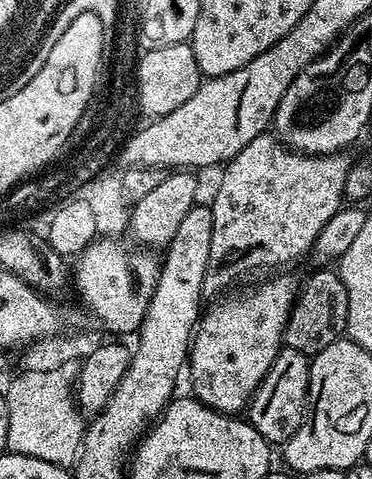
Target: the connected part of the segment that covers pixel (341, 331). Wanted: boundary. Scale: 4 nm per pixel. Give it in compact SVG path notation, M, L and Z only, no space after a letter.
M315 270L319 271L313 272L304 283L302 280L283 334L286 346L297 349L308 357L314 357L321 353L321 349L325 349L325 345L333 345L333 341L344 338L349 313L349 293L345 293L345 285L338 270Z

